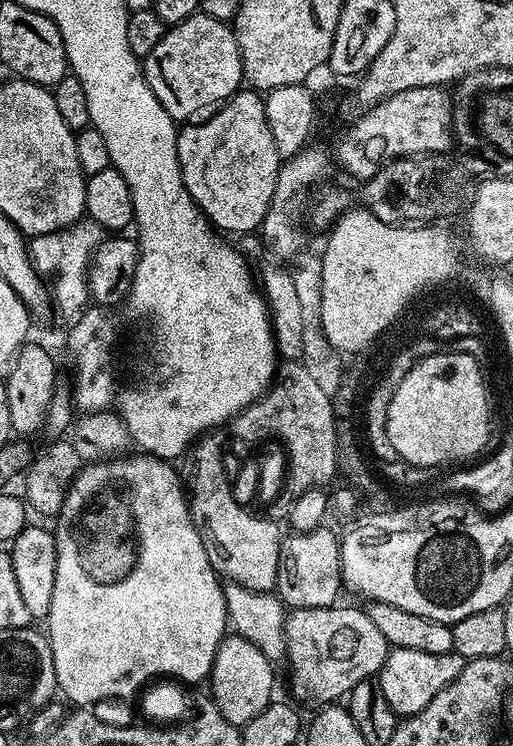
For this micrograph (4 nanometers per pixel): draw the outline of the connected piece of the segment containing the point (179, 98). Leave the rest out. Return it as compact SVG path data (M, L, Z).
M201 12L186 18L186 22L171 25L165 31L162 42L158 42L158 46L154 46L154 50L150 50L150 54L143 57L142 67L150 90L154 90L158 102L162 102L162 106L177 122L187 121L189 118L195 117L192 116L195 112L201 111L200 113L203 113L205 110L230 99L231 96L241 91L244 80L244 67L235 31L228 24L218 22L218 18L210 18Z

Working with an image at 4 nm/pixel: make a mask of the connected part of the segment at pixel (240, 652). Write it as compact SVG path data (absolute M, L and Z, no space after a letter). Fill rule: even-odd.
M235 634L225 635L220 641L210 673L211 699L231 724L242 726L250 722L256 714L262 714L267 704L272 703L272 668L273 661L268 660L254 642L246 642L246 638Z

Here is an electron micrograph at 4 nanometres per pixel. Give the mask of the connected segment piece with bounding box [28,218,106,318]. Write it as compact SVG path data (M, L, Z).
M81 218L68 228L50 234L33 236L28 240L28 257L50 285L55 311L65 312L69 318L84 311L89 303L88 264L98 245L106 239L106 229L98 222Z

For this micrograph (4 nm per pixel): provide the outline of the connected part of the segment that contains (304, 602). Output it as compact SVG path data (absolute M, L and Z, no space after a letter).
M321 526L309 532L292 532L280 541L278 554L278 574L276 575L275 595L289 609L294 608L331 608L342 593L340 578L340 542L341 537L335 536L328 526Z

